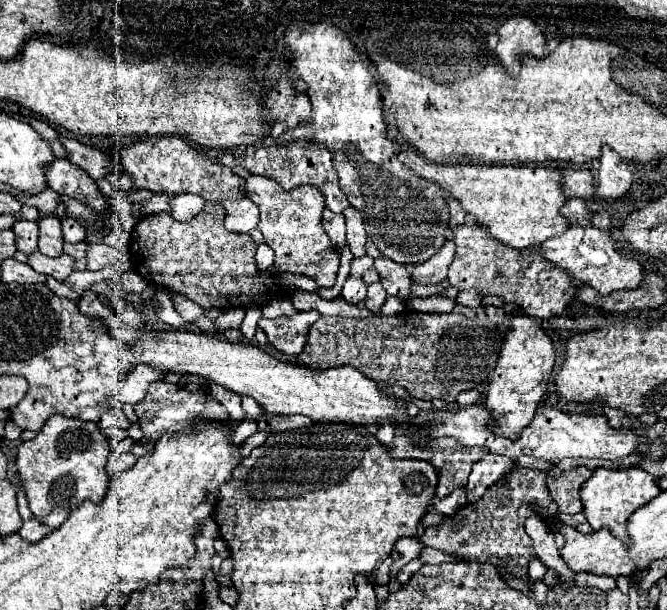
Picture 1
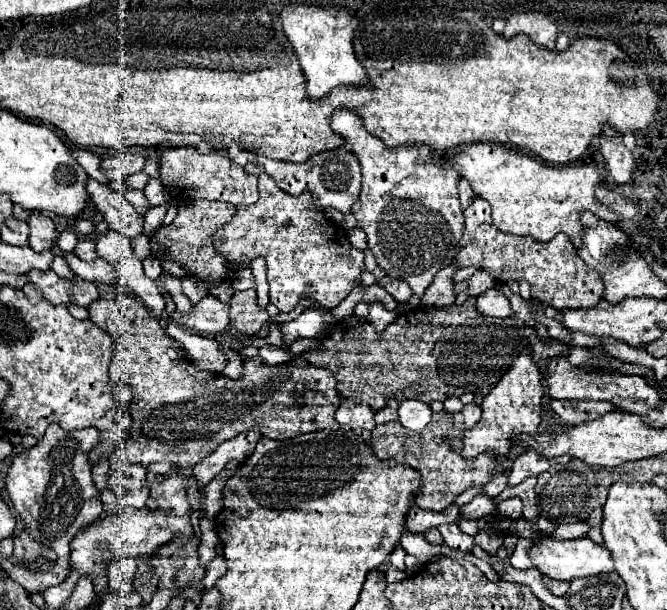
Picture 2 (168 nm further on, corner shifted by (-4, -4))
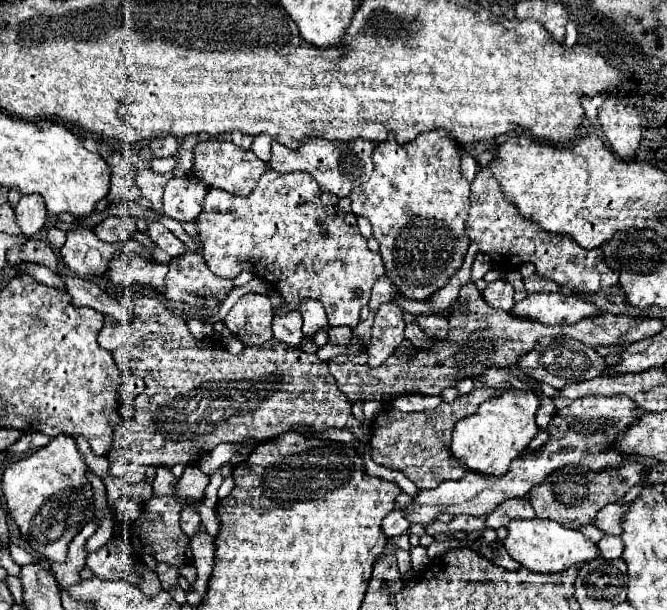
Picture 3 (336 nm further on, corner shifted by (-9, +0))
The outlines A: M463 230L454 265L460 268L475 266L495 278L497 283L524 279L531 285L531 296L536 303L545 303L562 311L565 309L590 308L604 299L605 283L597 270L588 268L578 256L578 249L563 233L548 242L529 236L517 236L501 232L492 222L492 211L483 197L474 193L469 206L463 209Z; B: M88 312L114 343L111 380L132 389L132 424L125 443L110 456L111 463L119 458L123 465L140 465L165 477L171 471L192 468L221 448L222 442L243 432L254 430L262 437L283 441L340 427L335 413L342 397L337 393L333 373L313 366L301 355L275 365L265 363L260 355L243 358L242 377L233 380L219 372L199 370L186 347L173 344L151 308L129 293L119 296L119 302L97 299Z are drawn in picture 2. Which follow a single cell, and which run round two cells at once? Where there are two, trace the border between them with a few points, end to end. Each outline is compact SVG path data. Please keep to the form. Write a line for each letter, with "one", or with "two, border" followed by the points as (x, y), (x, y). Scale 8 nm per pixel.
A: one
B: one

